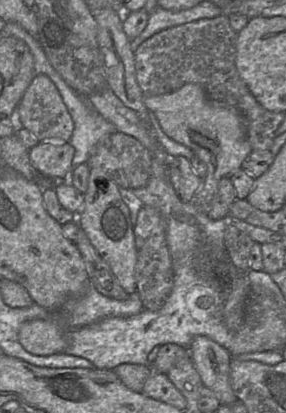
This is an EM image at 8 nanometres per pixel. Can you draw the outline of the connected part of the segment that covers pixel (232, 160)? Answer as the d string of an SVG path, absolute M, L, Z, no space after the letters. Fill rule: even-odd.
M194 83L185 84L171 93L143 96L143 101L146 108L155 114L163 132L191 149L206 164L207 172L202 186L191 201L208 214L220 180L241 168L244 159L252 151L244 119L234 108L209 99L202 87Z

